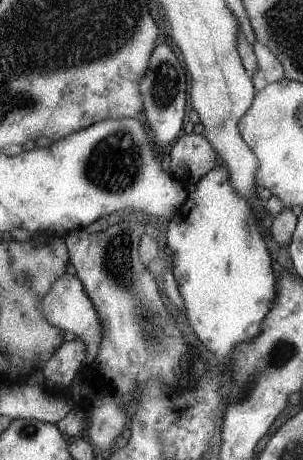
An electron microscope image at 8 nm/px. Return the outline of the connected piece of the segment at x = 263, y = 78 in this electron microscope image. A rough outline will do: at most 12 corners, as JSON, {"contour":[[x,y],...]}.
{"contour":[[254,41],[254,90],[284,78],[282,65],[267,46]]}

